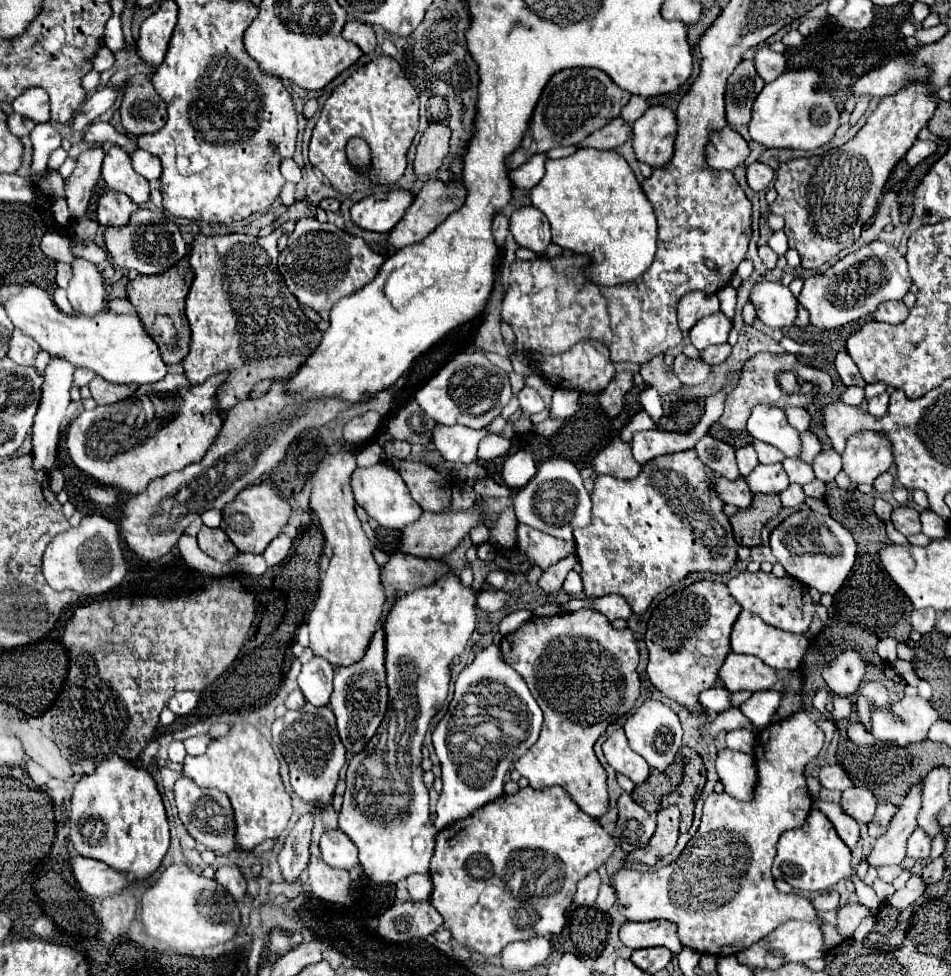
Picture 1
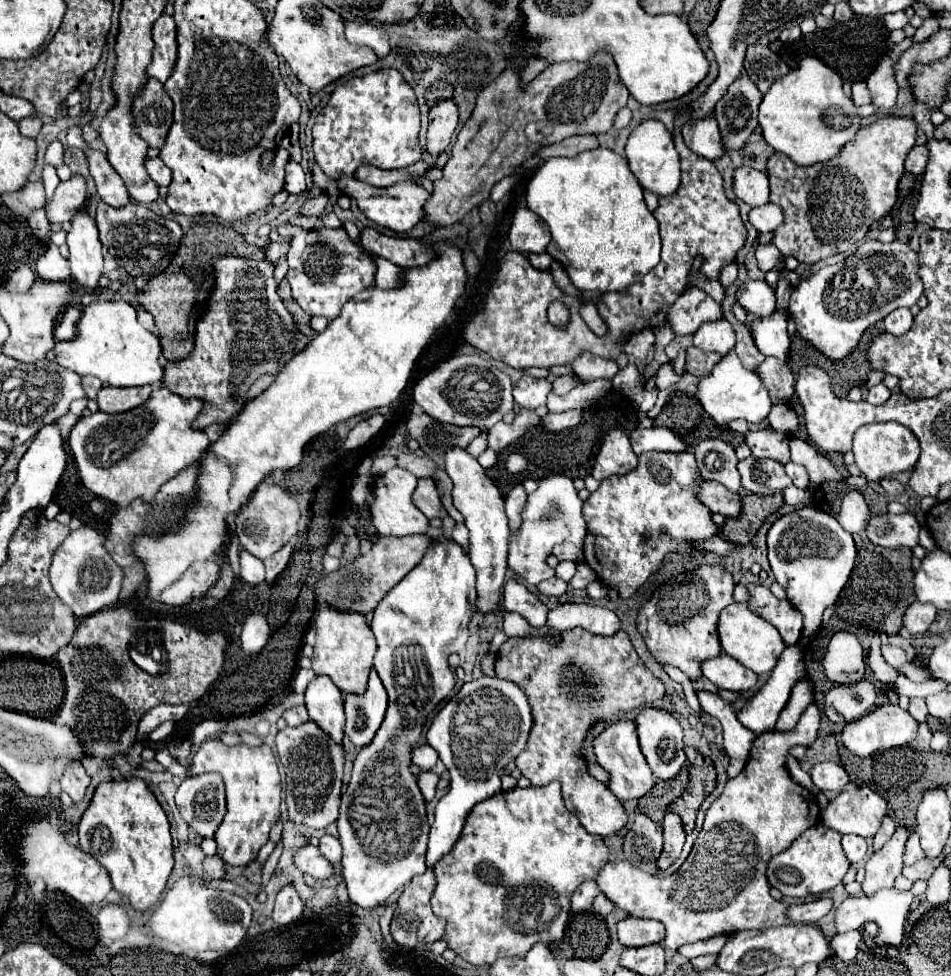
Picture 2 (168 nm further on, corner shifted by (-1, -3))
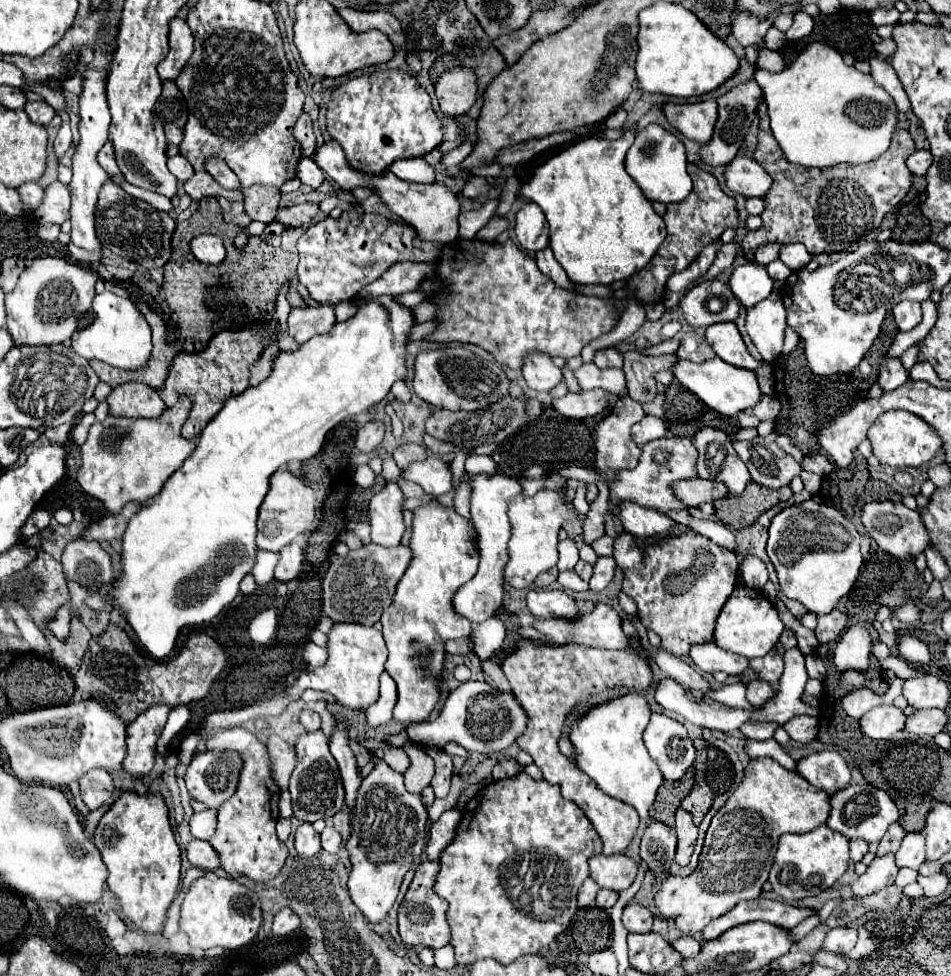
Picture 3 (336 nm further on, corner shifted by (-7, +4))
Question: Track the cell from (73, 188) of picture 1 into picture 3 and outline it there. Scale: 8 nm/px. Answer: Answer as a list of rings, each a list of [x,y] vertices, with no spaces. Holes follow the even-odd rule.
[[[55,181],[45,189],[45,199],[43,199],[41,207],[37,209],[37,215],[45,223],[61,225],[63,221],[69,219],[69,209],[71,209],[69,185]]]

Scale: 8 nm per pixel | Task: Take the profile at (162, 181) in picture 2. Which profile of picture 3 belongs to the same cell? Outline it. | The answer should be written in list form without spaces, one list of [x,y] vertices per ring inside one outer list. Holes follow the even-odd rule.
[[[181,155],[169,157],[169,159],[167,159],[167,167],[169,167],[169,171],[171,171],[179,181],[187,181],[187,179],[193,177],[193,167],[191,167],[191,163],[189,163],[185,157],[181,157]]]

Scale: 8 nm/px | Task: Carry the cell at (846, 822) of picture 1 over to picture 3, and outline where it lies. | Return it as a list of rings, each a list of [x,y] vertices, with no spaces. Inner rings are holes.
[[[851,839],[849,845],[851,845],[851,859],[861,861],[863,855],[867,853],[867,843],[863,839]]]

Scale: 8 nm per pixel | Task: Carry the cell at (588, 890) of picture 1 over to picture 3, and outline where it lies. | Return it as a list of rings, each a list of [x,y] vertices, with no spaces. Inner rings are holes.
[[[587,877],[577,893],[577,902],[579,908],[592,908],[595,907],[595,899],[597,897],[597,891],[599,891],[599,885]]]

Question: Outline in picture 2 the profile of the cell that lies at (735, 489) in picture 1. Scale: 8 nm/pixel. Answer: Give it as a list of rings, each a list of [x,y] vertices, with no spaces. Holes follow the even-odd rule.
[[[703,482],[697,492],[699,502],[703,502],[711,512],[735,518],[741,510],[741,496],[729,492],[719,482]]]

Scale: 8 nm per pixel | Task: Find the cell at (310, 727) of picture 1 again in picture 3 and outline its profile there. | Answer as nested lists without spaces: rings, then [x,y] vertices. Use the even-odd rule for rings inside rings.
[[[319,729],[313,733],[299,735],[295,743],[295,753],[297,753],[297,765],[289,781],[289,793],[293,799],[293,815],[301,823],[315,823],[317,819],[333,817],[345,805],[345,791],[343,791],[337,761],[329,753],[329,741],[325,733]]]

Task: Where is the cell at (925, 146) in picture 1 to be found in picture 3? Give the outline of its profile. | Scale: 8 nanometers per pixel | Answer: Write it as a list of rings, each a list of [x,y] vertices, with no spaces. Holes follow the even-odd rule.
[[[927,149],[913,151],[913,153],[909,155],[909,159],[907,159],[907,167],[909,167],[909,171],[911,171],[913,175],[925,175],[931,163],[933,163],[933,155],[931,155],[931,151],[927,151]]]

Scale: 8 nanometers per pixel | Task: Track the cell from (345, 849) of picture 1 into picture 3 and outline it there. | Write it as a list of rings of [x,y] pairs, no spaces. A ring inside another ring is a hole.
[[[325,827],[325,831],[321,833],[321,843],[323,843],[325,851],[337,853],[341,847],[341,835],[333,827]]]

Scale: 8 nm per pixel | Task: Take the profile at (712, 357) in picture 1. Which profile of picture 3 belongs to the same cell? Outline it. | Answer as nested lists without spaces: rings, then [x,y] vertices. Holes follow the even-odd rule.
[[[685,333],[675,355],[677,355],[677,359],[687,359],[693,363],[705,363],[705,361],[715,357],[715,351],[707,343],[703,333]]]

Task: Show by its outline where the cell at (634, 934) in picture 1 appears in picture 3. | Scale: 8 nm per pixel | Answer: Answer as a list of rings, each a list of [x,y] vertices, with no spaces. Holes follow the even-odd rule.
[[[631,903],[623,911],[623,925],[631,933],[651,933],[653,931],[653,913],[637,903]]]

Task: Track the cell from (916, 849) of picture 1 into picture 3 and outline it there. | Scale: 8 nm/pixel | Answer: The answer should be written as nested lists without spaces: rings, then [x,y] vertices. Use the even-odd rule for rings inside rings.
[[[923,831],[907,833],[895,857],[897,857],[899,867],[919,869],[919,865],[925,861],[925,833]]]

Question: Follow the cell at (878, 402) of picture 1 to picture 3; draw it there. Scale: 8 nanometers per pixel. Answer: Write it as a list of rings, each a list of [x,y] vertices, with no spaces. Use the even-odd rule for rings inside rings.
[[[883,359],[877,383],[881,385],[883,391],[893,391],[899,385],[903,385],[907,381],[907,377],[909,377],[909,373],[903,369],[899,359]]]

